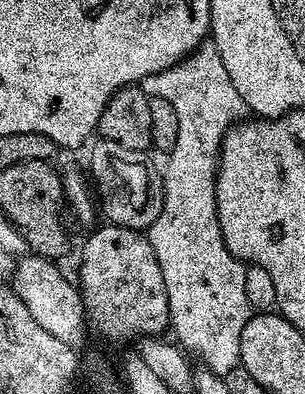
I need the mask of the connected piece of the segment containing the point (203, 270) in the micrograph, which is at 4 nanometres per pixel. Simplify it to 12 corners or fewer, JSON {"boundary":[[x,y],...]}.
{"boundary":[[213,41],[140,84],[180,121],[148,238],[173,338],[214,375],[252,308],[222,239],[246,102]]}

